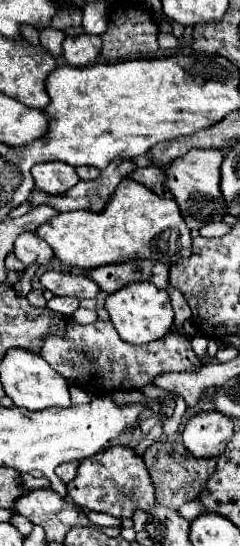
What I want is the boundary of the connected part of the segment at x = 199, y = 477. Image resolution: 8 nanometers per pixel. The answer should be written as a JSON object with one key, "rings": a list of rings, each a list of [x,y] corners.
{"rings":[[[175,441],[171,443],[153,443],[145,453],[143,459],[151,469],[151,477],[157,487],[157,503],[169,509],[179,509],[185,501],[197,499],[199,489],[203,489],[207,477],[215,471],[215,459],[197,459],[187,449]]]}

